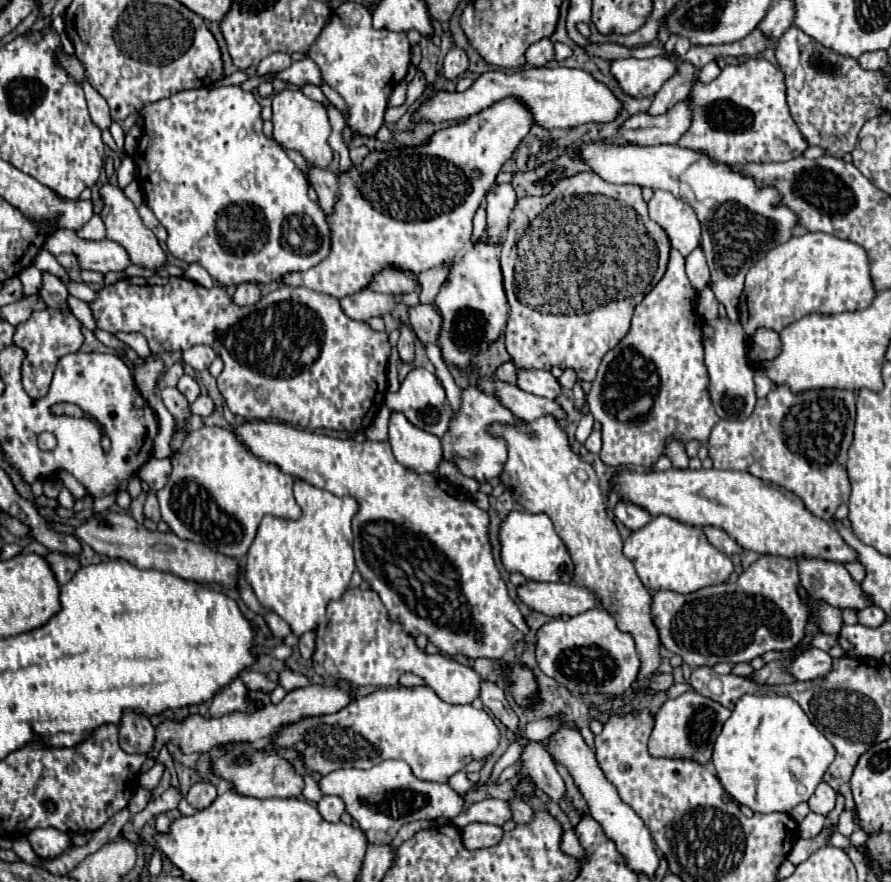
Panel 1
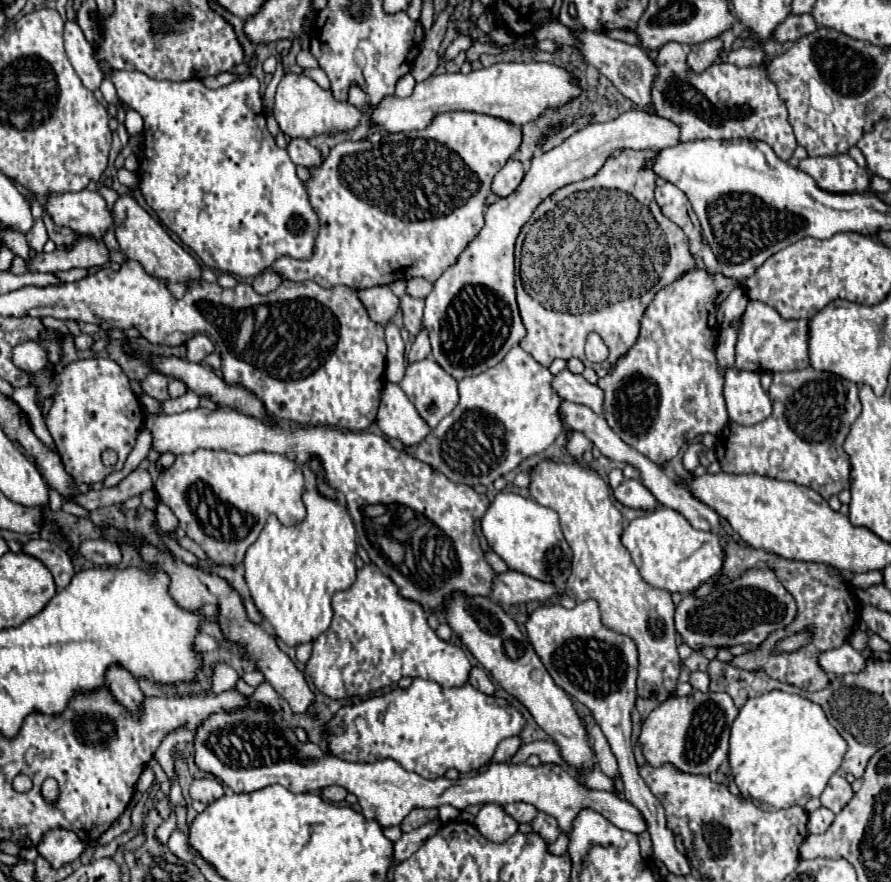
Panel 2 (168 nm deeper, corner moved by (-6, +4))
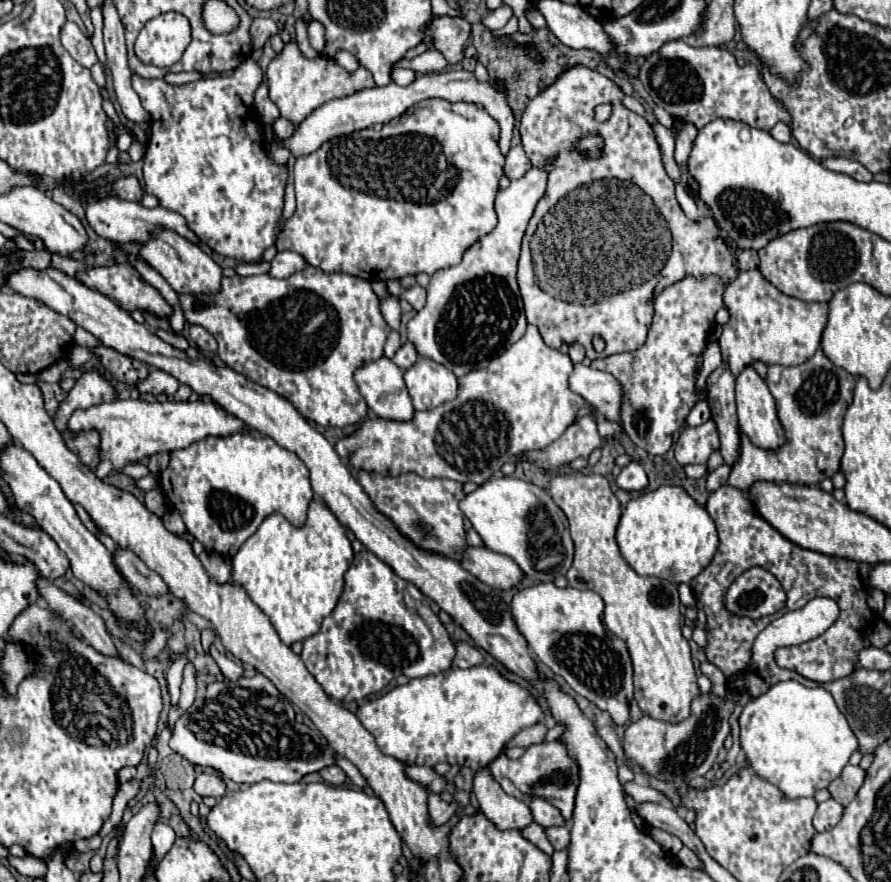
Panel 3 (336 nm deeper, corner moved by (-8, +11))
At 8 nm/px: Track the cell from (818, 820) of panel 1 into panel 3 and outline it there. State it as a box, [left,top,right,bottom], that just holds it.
[814,799,844,831]

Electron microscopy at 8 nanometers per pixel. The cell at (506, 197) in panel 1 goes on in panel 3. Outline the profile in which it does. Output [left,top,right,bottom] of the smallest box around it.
[504,145,532,179]

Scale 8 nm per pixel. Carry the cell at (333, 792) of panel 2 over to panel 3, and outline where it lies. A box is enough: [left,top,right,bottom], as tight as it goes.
[320,765,346,787]

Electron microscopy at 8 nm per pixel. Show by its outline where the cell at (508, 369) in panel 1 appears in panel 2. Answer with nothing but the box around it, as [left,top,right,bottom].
[404,346,564,486]

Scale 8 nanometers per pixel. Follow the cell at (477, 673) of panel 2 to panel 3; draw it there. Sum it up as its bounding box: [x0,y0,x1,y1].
[454,643,484,669]

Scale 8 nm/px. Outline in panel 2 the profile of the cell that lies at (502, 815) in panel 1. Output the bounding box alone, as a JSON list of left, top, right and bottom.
[504,802,538,824]

